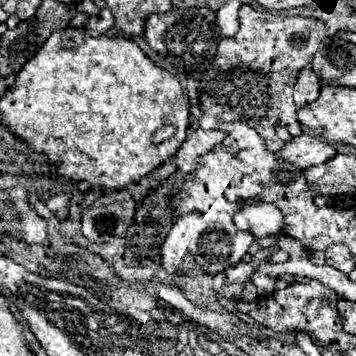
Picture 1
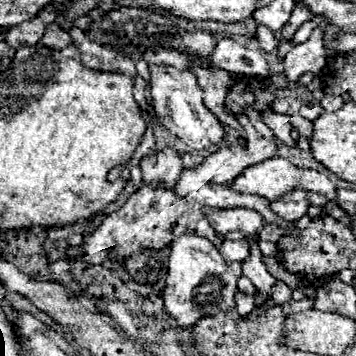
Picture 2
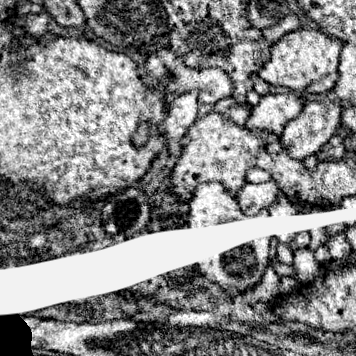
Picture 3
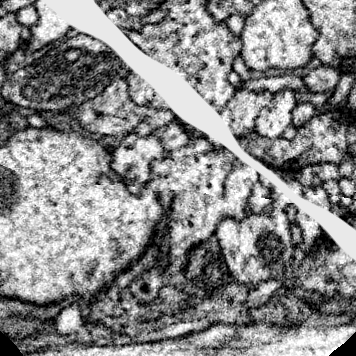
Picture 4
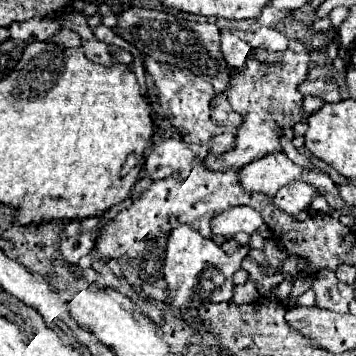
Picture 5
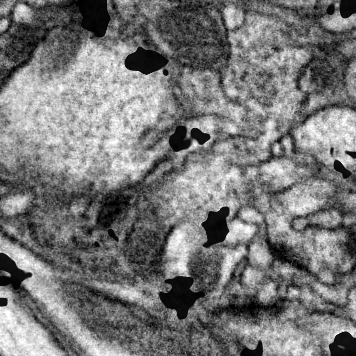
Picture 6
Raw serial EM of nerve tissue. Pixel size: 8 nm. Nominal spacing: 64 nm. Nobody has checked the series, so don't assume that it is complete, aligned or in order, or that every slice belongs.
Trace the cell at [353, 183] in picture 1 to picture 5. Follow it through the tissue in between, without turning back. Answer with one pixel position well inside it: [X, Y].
[296, 197]

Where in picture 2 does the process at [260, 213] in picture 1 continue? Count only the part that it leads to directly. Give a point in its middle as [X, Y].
[224, 220]

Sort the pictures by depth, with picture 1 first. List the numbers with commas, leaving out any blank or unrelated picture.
1, 3, 6, 4, 5, 2

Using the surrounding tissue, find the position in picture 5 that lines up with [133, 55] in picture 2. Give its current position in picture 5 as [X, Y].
[138, 57]

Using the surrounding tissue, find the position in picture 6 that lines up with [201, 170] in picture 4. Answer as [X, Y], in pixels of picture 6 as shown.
[214, 195]

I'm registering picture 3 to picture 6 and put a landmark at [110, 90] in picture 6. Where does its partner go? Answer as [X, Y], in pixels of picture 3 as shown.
[78, 104]

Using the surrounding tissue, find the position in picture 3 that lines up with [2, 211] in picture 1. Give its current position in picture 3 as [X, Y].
[27, 242]

